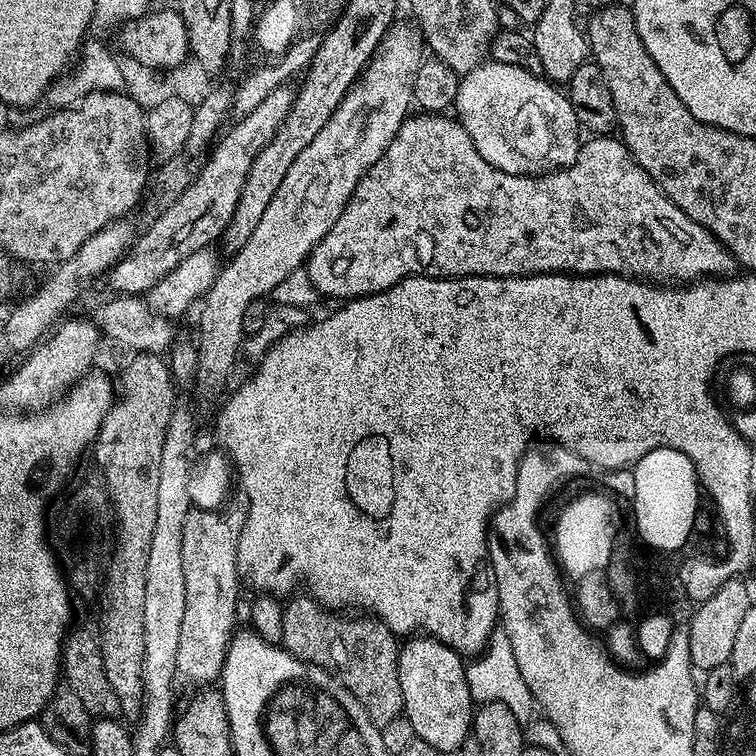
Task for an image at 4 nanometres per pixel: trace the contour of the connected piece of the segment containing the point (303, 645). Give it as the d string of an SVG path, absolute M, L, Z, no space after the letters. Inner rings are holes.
M296 594L284 604L282 646L299 660L333 673L340 684L346 686L354 698L358 698L368 717L377 726L403 713L402 682L398 682L398 636L378 617L371 614L341 614L325 608L319 600L307 594Z

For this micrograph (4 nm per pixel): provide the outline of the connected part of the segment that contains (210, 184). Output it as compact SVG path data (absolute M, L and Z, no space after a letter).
M288 86L274 90L274 94L266 94L266 98L262 98L262 102L250 110L250 114L239 117L236 125L211 145L207 153L208 161L199 165L190 186L186 186L180 197L149 223L152 225L141 236L139 233L132 240L124 259L119 260L107 273L106 281L113 293L126 296L146 294L162 277L170 274L170 270L174 270L182 258L190 258L190 254L208 248L215 240L217 243L221 239L230 218L234 216L234 206L238 204L244 179L254 158L258 158L266 142L270 142L278 126L282 126L293 97L293 89Z

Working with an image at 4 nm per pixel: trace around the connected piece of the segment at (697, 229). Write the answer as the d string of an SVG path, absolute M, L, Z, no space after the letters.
M448 114L409 115L390 146L386 146L382 158L378 158L378 162L374 162L374 166L370 166L370 170L358 182L338 222L330 226L326 238L322 238L322 242L318 242L318 246L314 246L308 255L306 271L310 282L321 297L333 296L336 302L347 302L357 296L370 296L373 292L386 290L407 276L531 276L533 272L566 272L590 276L597 272L609 272L645 282L695 282L701 278L724 278L737 271L736 259L722 246L722 242L718 242L710 230L694 222L694 218L690 218L681 208L674 206L672 199L653 182L650 174L638 166L623 140L612 134L596 134L588 139L581 143L580 153L568 168L558 168L535 176L508 174L506 170L490 166L490 162L478 154L470 134L466 134L459 119Z

